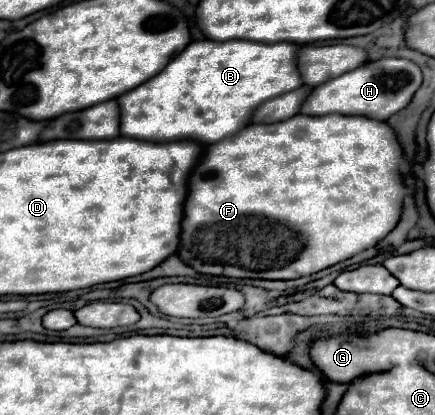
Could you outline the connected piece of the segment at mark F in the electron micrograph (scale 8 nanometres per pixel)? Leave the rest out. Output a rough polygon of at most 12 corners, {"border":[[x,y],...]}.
{"border":[[292,116],[206,146],[178,256],[294,280],[400,222],[396,132]]}

